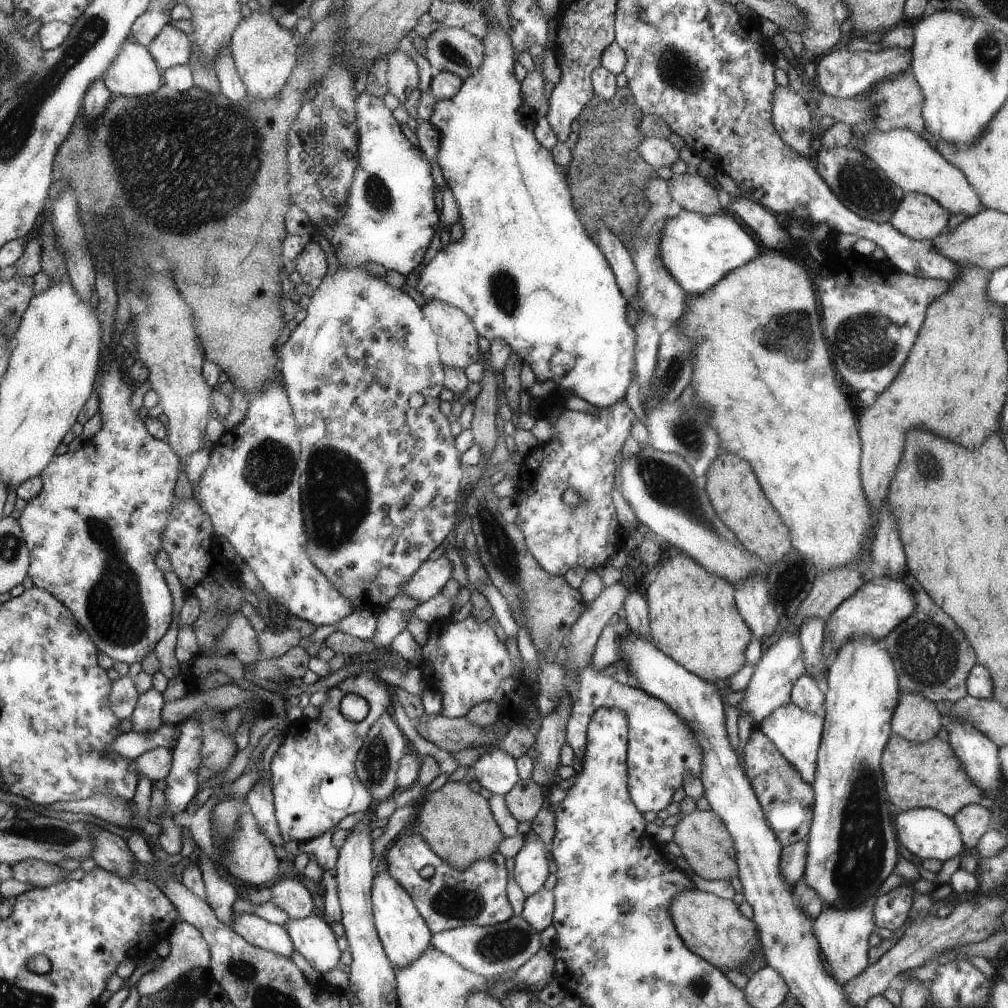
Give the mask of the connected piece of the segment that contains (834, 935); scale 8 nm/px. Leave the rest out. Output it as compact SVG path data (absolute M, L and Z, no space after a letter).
M894 872L892 876L881 884L875 897L863 902L862 905L840 908L826 905L815 918L815 935L819 939L819 945L822 947L822 956L830 963L832 978L836 979L839 984L842 985L846 981L851 981L851 978L858 976L870 965L868 963L868 949L870 947L868 940L871 934L874 933L873 910L877 898L905 881L904 878L900 878L897 872Z

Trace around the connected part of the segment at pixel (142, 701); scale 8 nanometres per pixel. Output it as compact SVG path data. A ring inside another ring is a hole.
M154 687L139 695L136 708L133 710L130 718L134 731L150 732L158 730L163 723L160 715L164 706L162 693Z

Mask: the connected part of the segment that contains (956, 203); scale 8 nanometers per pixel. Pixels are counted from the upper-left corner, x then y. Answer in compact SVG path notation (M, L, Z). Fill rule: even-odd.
M890 129L888 132L874 130L860 141L859 146L857 143L853 144L871 158L904 193L928 195L952 214L973 217L984 210L978 193L964 172L949 163L919 134L908 129Z

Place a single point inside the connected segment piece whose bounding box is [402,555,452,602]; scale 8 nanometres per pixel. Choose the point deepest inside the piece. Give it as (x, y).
(432, 576)

